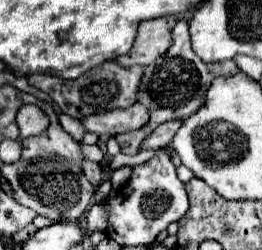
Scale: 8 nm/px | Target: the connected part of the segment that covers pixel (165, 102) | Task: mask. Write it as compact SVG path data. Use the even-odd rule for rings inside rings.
M178 20L178 24L172 30L172 46L166 50L166 54L162 54L160 58L156 58L152 64L148 64L144 68L144 76L140 80L140 88L138 88L138 94L136 94L138 102L144 108L148 108L150 120L140 130L118 134L116 140L120 144L120 150L124 154L136 154L140 142L160 122L166 122L166 120L184 120L184 118L192 116L202 106L204 94L208 92L208 86L212 84L212 80L218 78L218 76L232 76L236 72L238 72L238 66L232 60L220 62L220 64L212 64L212 66L202 64L202 70L200 70L200 58L194 54L192 46L190 46L188 22L186 20Z

